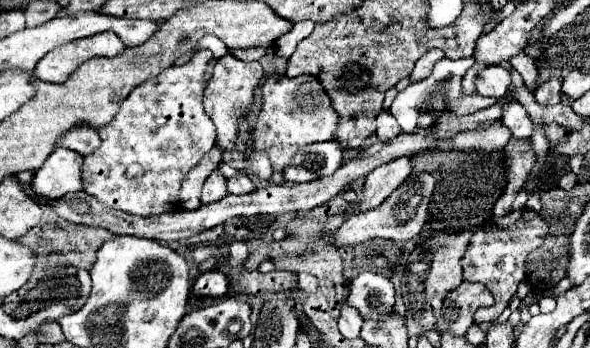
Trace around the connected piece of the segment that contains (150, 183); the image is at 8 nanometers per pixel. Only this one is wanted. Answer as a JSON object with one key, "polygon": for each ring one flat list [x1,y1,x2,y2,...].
{"polygon":[[201,49,193,55,193,59,183,65,183,67,169,67,165,71,161,71,155,79,149,79,147,83,135,87,135,91,131,91,131,95,121,103,117,115,99,129,101,133,101,147,97,151,93,151,91,155,87,155,83,159,83,167,81,167,81,175,83,175,83,191,87,191,89,195,97,197,101,203,107,203,109,207,115,207,115,209,121,209,125,213,133,213,133,215,141,215,141,217,147,217,147,215,161,215,161,213,167,213,167,211,173,211,175,205,179,203,177,201,177,195,179,195,179,189,181,189,181,181,185,179,185,175,201,161,201,157,215,145,215,125,211,123,209,115,205,113,203,109,203,89,205,89,205,71,207,71,207,65,209,61,213,59,211,51,209,49]]}

